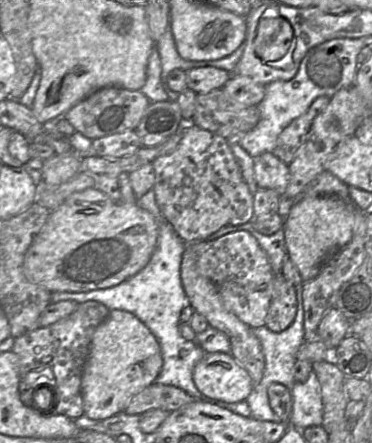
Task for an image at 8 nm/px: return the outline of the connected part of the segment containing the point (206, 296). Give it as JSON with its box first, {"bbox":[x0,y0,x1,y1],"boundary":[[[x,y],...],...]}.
{"bbox":[181,243,265,385],"boundary":[[[193,243],[187,244],[181,262],[181,282],[188,304],[207,319],[209,326],[228,336],[231,345],[230,354],[248,372],[253,384],[257,385],[262,380],[265,368],[265,358],[260,341],[253,333],[252,327],[244,324],[237,316],[225,309],[214,283],[198,272],[195,253],[191,245]]]}

